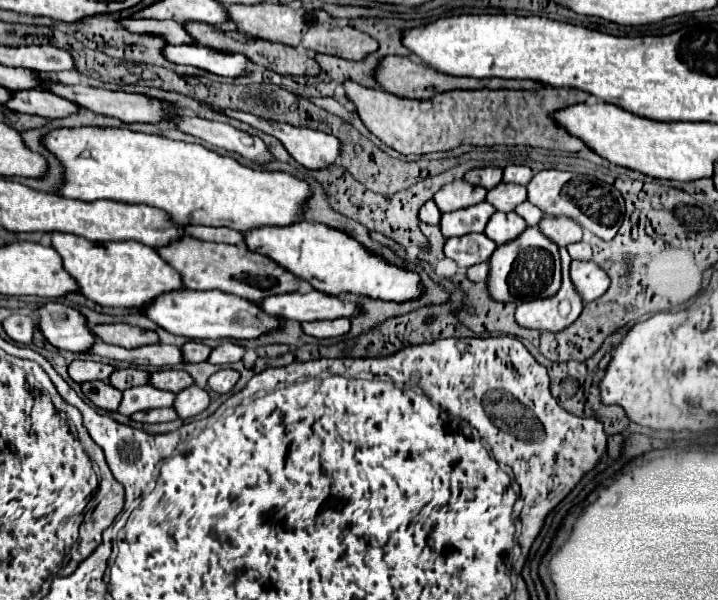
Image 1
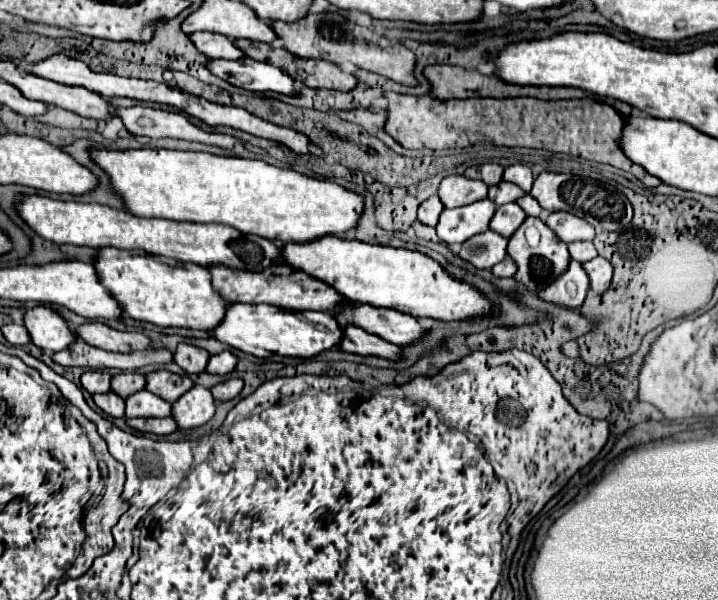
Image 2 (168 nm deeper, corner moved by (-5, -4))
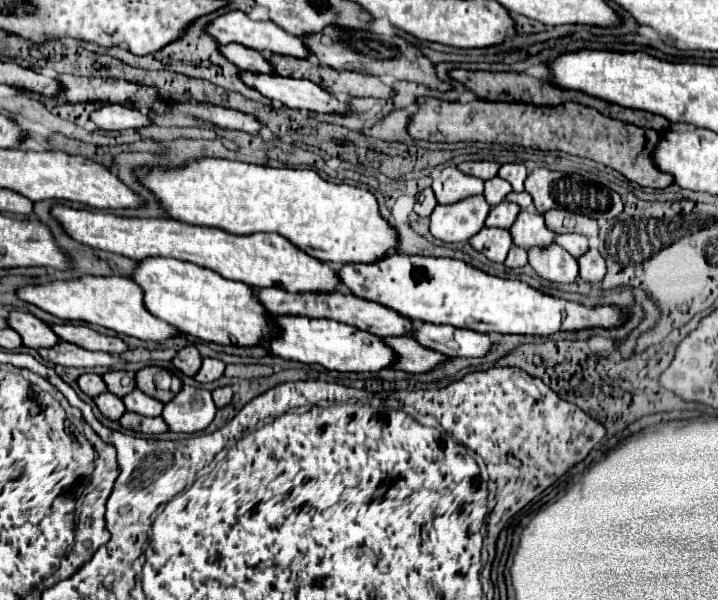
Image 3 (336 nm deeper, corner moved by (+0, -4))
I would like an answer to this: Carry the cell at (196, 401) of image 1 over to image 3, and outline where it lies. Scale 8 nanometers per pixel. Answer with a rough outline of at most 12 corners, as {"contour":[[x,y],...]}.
{"contour":[[182,386],[164,406],[172,432],[202,432],[216,414],[212,394]]}

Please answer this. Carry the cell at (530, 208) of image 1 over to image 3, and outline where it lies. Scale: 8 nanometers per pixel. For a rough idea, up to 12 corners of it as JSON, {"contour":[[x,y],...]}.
{"contour":[[510,192],[506,200],[528,208],[532,204],[528,192]]}

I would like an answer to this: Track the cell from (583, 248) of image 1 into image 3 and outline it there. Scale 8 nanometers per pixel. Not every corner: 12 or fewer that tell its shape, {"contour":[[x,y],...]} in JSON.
{"contour":[[560,234],[554,242],[564,246],[574,258],[588,250],[582,234]]}

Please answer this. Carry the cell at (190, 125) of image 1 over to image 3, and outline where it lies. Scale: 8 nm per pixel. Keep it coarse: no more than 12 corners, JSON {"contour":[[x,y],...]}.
{"contour":[[104,104],[90,114],[100,130],[130,130],[150,120],[132,106]]}

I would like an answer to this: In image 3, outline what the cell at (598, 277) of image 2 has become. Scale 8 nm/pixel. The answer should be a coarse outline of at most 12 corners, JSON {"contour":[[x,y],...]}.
{"contour":[[596,248],[578,256],[580,278],[602,282],[604,258]]}

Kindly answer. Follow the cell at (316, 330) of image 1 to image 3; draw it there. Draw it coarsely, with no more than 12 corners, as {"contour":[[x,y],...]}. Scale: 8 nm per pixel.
{"contour":[[388,338],[400,350],[396,370],[432,372],[448,360],[414,338]]}

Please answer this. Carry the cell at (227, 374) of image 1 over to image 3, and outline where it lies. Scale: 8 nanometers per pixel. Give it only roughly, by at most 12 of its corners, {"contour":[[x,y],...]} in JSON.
{"contour":[[230,386],[212,392],[216,406],[224,408],[232,400]]}

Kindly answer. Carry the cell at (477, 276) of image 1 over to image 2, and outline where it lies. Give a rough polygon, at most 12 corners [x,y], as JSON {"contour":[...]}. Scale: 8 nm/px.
{"contour":[[505,258],[491,268],[497,278],[511,278],[515,274],[513,260]]}

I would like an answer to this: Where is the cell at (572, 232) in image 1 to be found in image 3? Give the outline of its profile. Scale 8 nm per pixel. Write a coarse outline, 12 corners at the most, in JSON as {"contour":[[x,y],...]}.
{"contour":[[548,210],[546,226],[556,234],[598,236],[594,218],[570,210]]}

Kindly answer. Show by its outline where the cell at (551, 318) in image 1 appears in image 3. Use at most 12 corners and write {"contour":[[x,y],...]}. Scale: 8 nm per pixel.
{"contour":[[556,242],[528,250],[540,278],[574,282],[578,262]]}

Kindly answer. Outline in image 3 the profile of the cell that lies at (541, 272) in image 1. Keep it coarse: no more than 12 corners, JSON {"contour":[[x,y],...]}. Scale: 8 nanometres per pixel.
{"contour":[[522,210],[510,228],[516,246],[548,246],[544,216]]}

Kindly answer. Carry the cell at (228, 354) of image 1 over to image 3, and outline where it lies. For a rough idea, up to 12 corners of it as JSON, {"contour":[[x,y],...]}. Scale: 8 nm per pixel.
{"contour":[[206,358],[196,382],[214,382],[224,374],[222,360]]}

